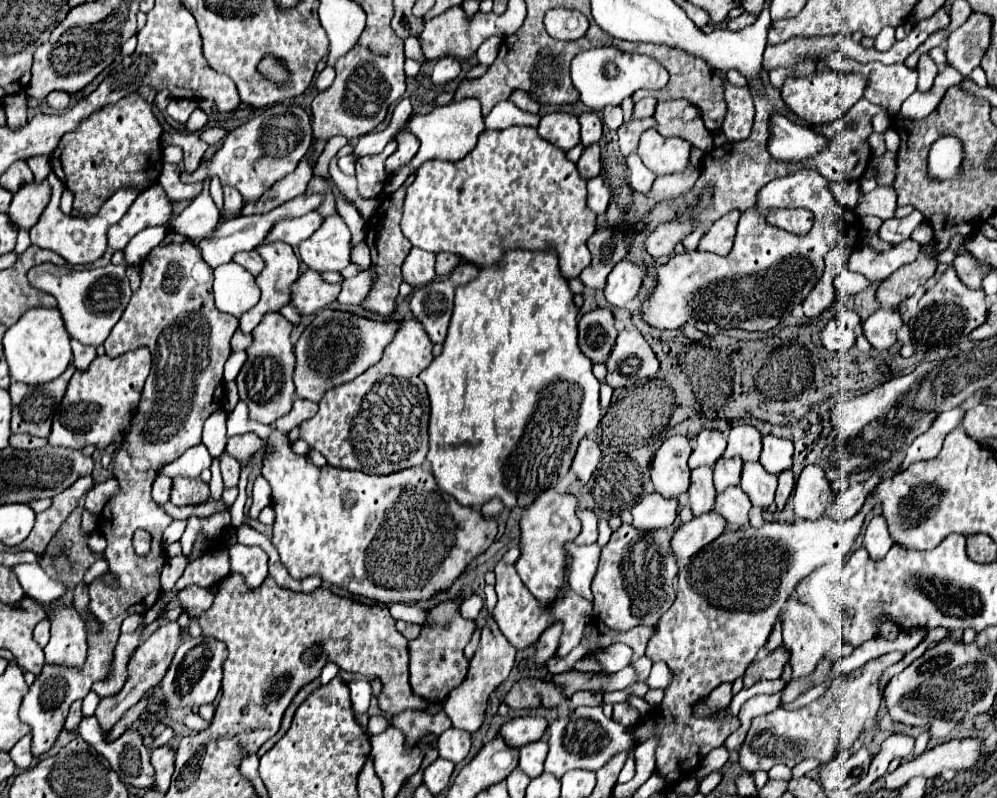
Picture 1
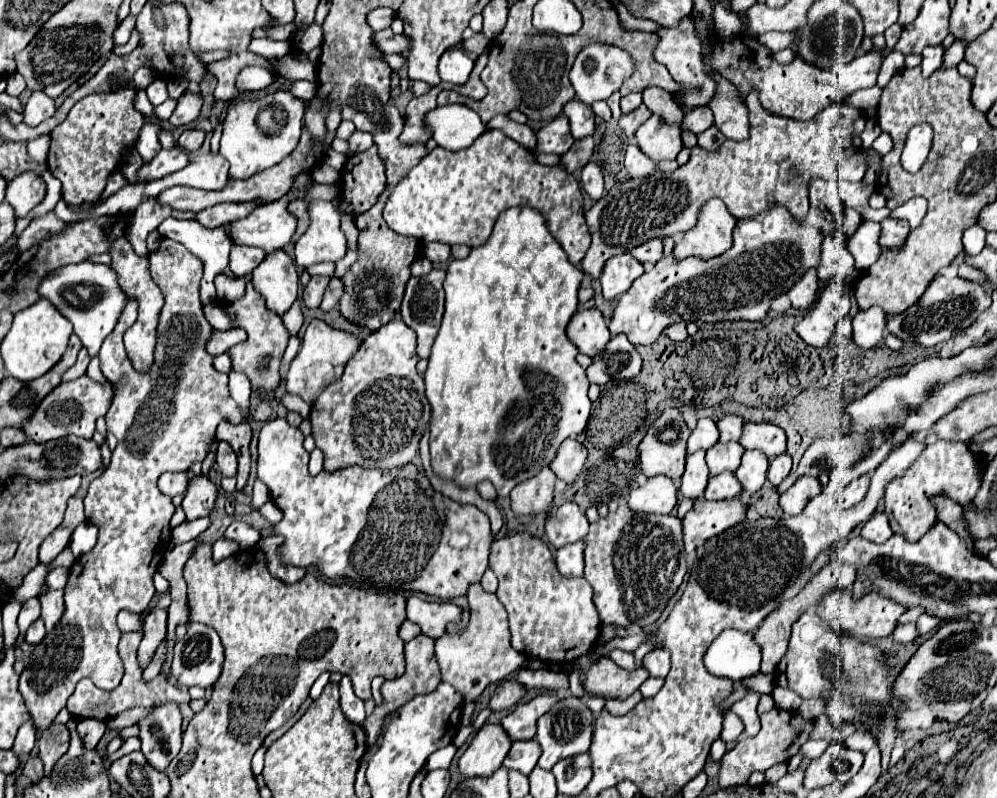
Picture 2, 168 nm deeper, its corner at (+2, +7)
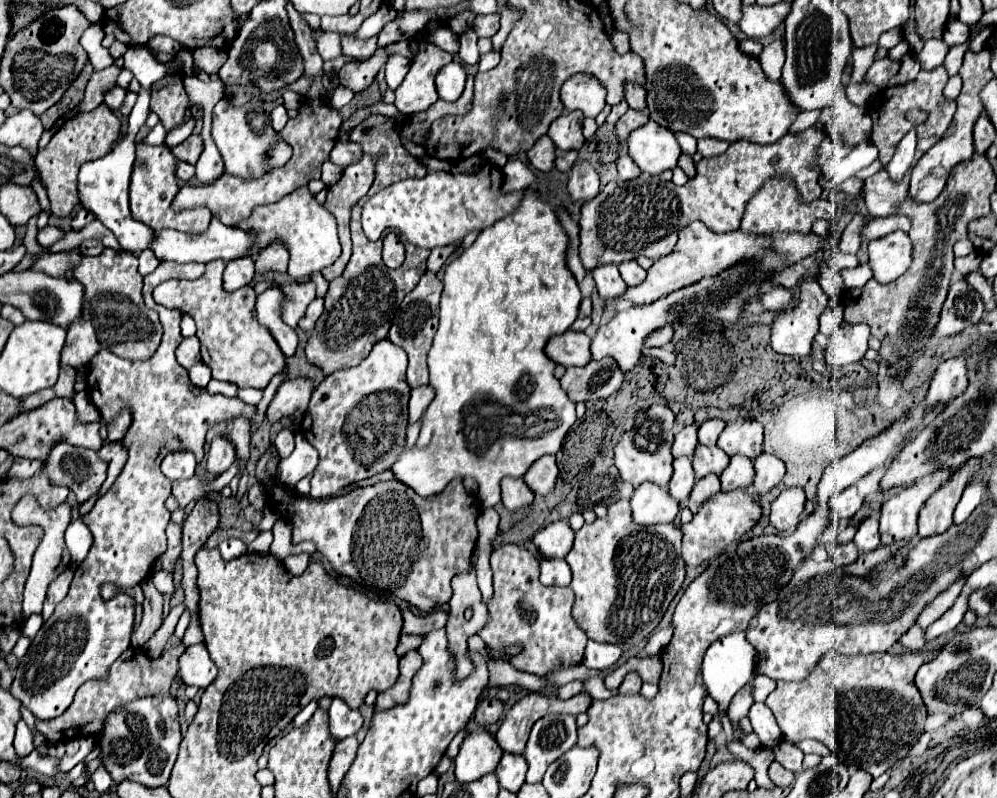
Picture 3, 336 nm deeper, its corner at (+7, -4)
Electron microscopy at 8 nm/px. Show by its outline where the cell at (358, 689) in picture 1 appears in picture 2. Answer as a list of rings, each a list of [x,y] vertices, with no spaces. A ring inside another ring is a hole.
[[[342,677],[342,681],[340,681],[340,705],[342,705],[344,715],[346,715],[350,721],[354,721],[354,723],[364,723],[364,719],[366,719],[364,701],[354,695],[350,677]]]

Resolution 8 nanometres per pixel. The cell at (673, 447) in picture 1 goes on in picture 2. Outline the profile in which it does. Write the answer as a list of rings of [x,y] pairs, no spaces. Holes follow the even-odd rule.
[[[666,409],[656,423],[648,429],[646,437],[642,439],[638,447],[638,465],[646,477],[666,475],[672,481],[680,481],[684,473],[684,459],[686,459],[686,439],[690,431],[682,419],[682,413],[678,409]]]

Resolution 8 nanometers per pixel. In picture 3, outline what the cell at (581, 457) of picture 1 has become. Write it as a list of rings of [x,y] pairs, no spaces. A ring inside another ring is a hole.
[[[541,456],[539,460],[535,460],[529,470],[523,476],[523,482],[529,486],[529,490],[533,494],[545,496],[555,488],[557,482],[557,464],[555,464],[555,456]]]

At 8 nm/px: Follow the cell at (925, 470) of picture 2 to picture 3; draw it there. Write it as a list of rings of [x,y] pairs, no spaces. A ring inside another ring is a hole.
[[[941,468],[941,472],[923,476],[909,488],[899,490],[895,496],[883,502],[879,528],[883,546],[917,536],[917,518],[921,504],[927,500],[925,496],[931,496],[931,492],[935,492],[945,480],[949,480],[949,476],[951,472],[945,472],[945,468]]]

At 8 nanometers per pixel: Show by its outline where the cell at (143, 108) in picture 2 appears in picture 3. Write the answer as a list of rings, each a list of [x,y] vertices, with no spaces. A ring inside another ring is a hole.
[[[115,86],[115,90],[109,90],[107,94],[105,94],[105,104],[113,110],[113,112],[117,112],[117,108],[121,106],[121,102],[123,102],[123,98],[125,98],[125,90],[123,88],[119,88],[119,86]]]

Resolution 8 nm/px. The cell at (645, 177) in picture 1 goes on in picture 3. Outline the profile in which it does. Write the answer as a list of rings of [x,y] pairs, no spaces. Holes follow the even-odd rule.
[[[621,156],[617,160],[617,172],[619,172],[621,180],[631,180],[631,178],[637,178],[641,174],[639,166],[633,162],[631,156]]]

